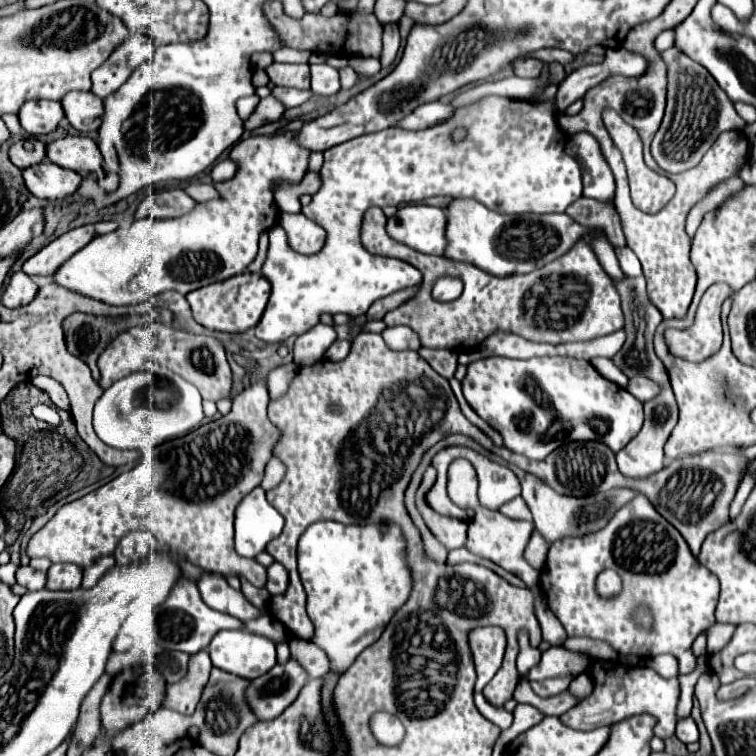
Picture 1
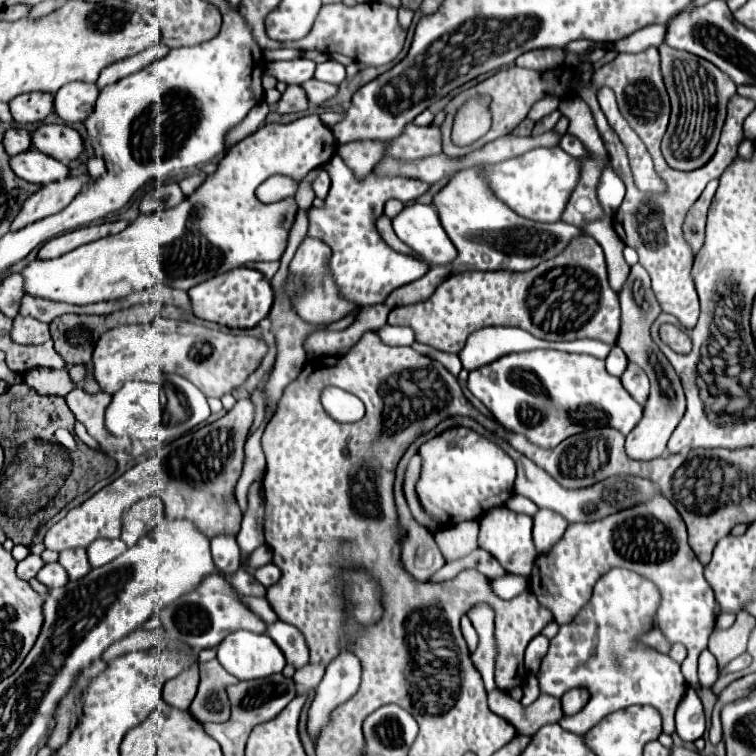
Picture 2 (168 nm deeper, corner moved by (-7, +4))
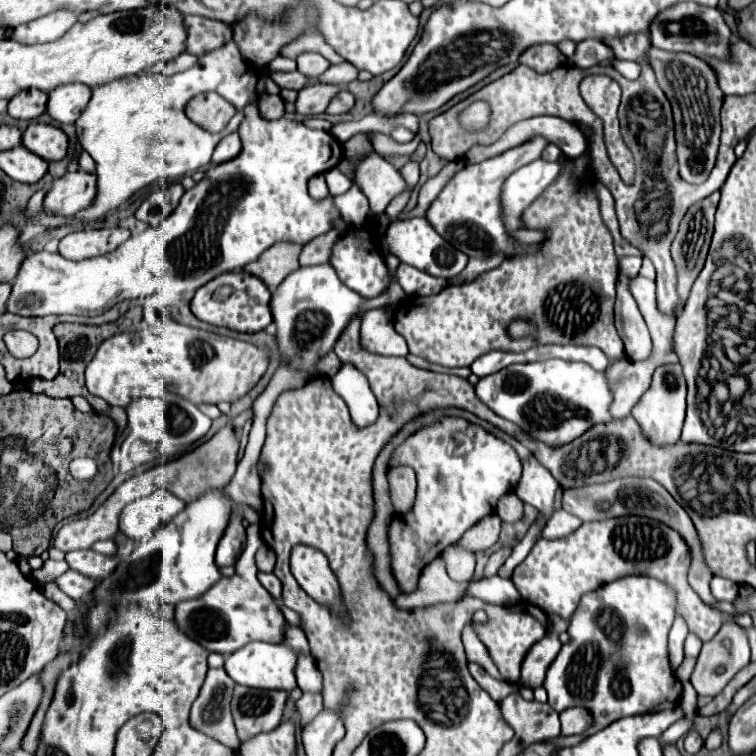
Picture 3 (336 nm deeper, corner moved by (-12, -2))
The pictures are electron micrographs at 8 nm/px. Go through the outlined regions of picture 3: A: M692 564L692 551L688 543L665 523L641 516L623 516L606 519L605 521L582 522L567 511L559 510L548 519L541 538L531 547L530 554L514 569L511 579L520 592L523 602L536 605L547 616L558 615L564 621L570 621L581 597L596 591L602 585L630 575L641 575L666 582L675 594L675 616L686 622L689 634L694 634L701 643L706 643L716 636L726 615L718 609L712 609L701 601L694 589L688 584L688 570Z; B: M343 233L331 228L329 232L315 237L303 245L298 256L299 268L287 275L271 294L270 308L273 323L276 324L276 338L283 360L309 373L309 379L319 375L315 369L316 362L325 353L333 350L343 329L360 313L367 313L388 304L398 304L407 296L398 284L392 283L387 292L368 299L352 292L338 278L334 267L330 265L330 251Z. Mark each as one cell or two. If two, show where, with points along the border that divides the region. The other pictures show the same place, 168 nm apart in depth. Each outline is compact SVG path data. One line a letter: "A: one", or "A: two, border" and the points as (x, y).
A: two, border (583, 522), (573, 531), (560, 538), (541, 538)
B: two, border (329, 262), (314, 264), (299, 266)

